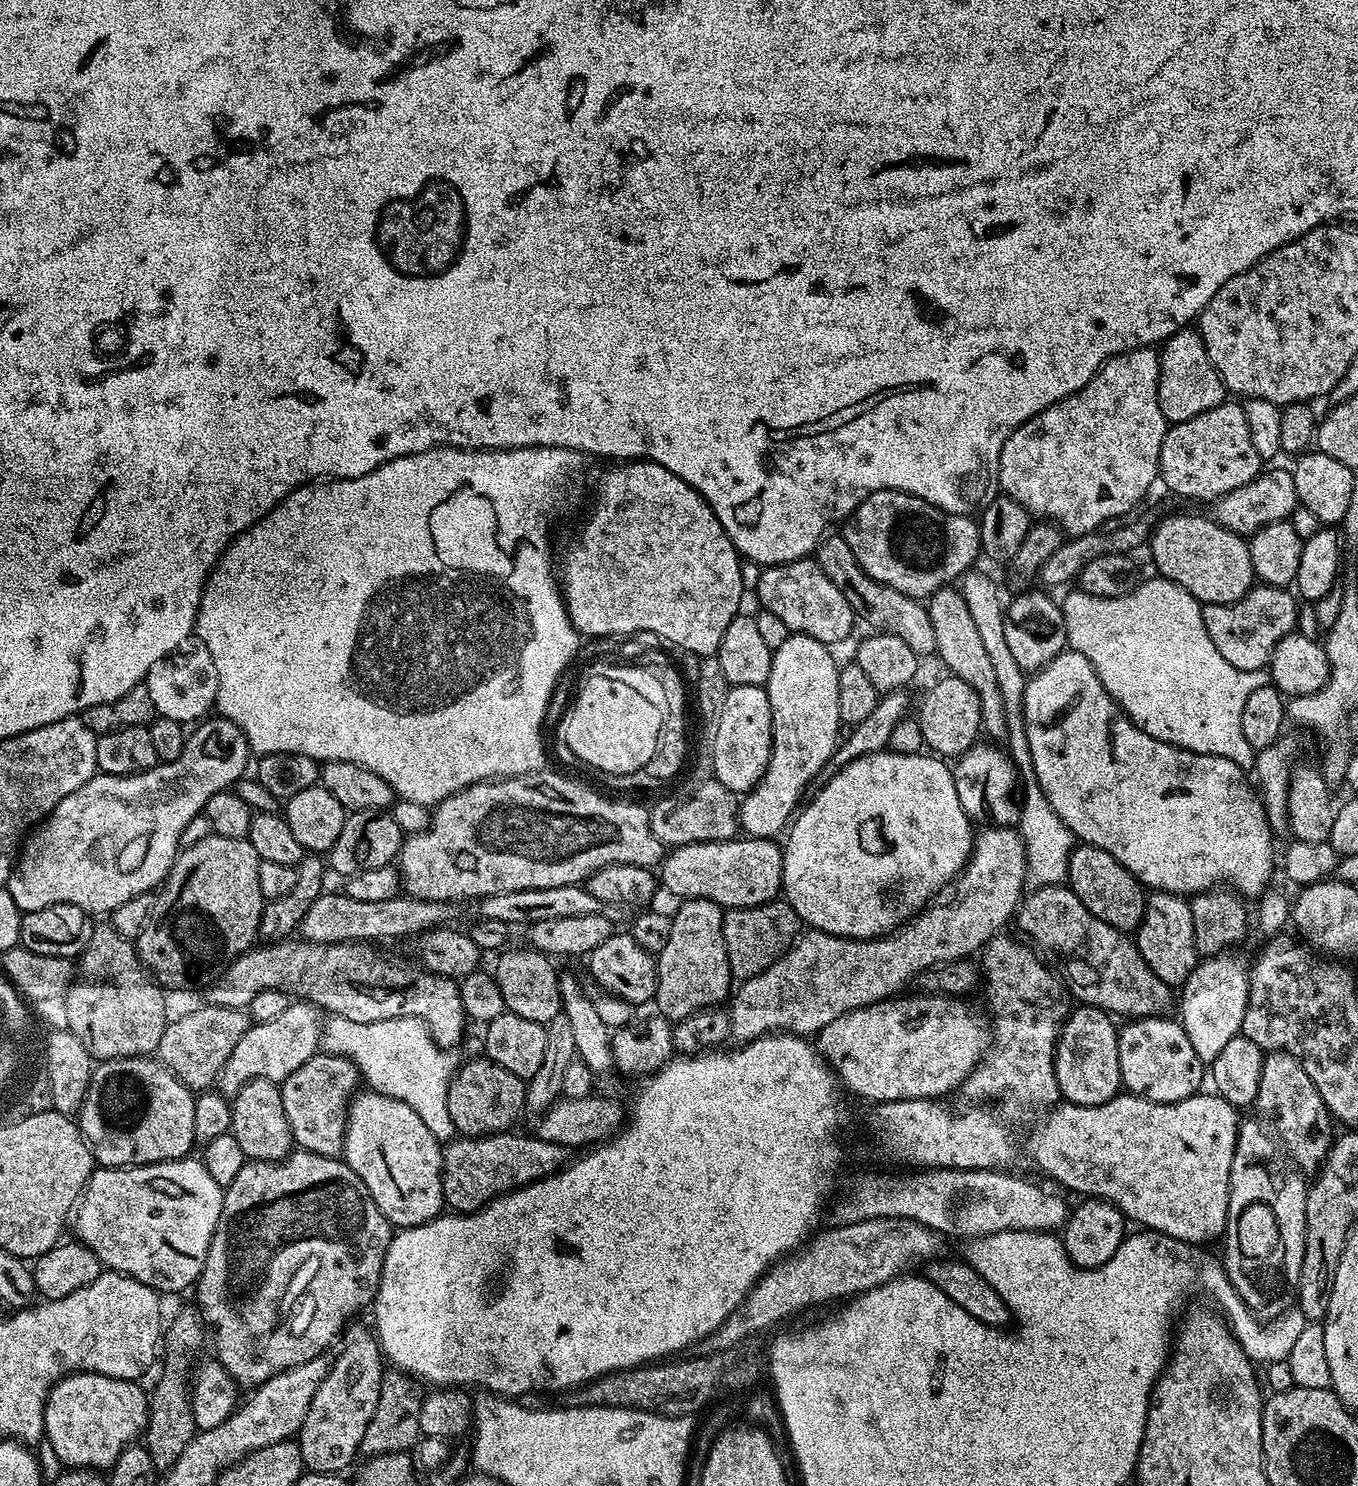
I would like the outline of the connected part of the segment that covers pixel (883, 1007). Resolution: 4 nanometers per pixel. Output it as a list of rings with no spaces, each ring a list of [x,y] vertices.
[[[915,994],[916,996],[901,995],[899,998],[889,998],[879,1000],[877,1004],[871,1004],[865,1008],[858,1010],[850,1010],[846,1014],[842,1014],[842,1018],[834,1018],[834,1022],[830,1022],[830,1026],[826,1026],[818,1033],[818,1051],[824,1057],[824,1061],[828,1067],[836,1073],[837,1081],[845,1089],[848,1088],[852,1092],[857,1092],[864,1100],[872,1100],[876,1104],[885,1104],[891,1100],[935,1100],[944,1098],[947,1092],[952,1092],[961,1087],[964,1079],[968,1077],[973,1070],[978,1067],[980,1061],[984,1059],[990,1047],[990,1024],[987,1019],[983,1020],[974,1009],[968,1005],[969,1001],[964,998],[955,996],[942,996],[939,994]]]

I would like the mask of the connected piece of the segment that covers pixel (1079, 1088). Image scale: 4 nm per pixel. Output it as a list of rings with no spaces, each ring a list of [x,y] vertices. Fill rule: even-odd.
[[[1076,1006],[1069,1011],[1056,1040],[1054,1070],[1061,1097],[1078,1106],[1102,1106],[1110,1098],[1121,1095],[1120,1067],[1118,1066],[1118,1024],[1100,1008]]]

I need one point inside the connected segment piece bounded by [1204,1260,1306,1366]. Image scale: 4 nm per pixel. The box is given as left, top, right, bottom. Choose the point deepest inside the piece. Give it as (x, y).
(1265, 1343)

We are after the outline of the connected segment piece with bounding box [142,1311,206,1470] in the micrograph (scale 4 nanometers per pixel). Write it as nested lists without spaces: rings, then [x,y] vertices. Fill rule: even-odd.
[[[195,1311],[178,1313],[173,1318],[172,1325],[169,1328],[167,1325],[163,1333],[162,1359],[158,1364],[160,1377],[156,1380],[156,1389],[151,1389],[150,1392],[148,1427],[142,1436],[142,1443],[148,1449],[152,1465],[158,1470],[172,1468],[178,1454],[182,1454],[182,1450],[186,1450],[189,1442],[196,1437],[198,1429],[192,1413],[190,1377],[194,1372],[192,1359],[203,1344],[206,1344],[206,1325]]]

